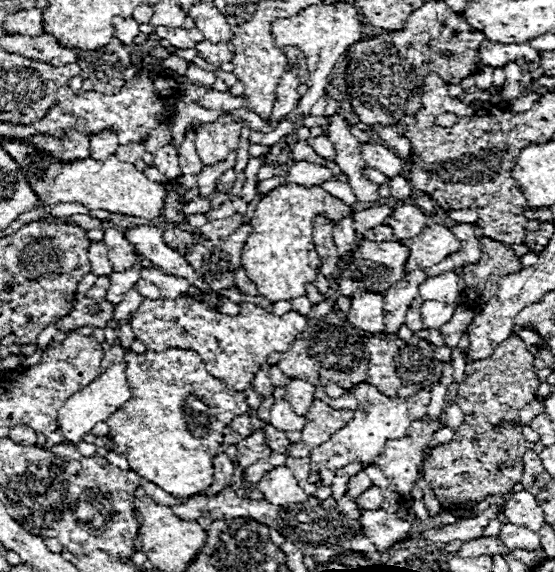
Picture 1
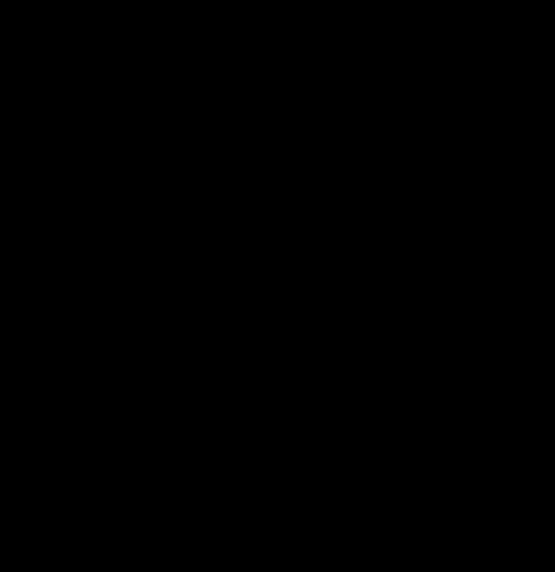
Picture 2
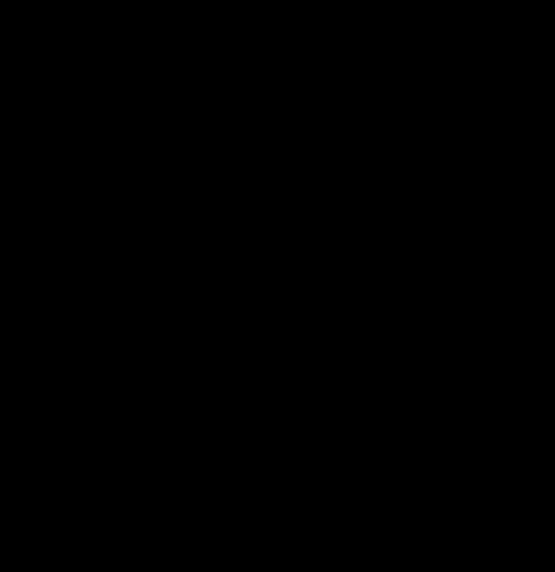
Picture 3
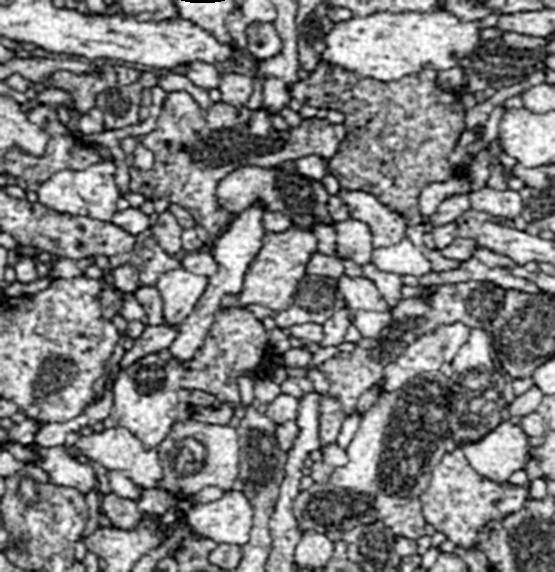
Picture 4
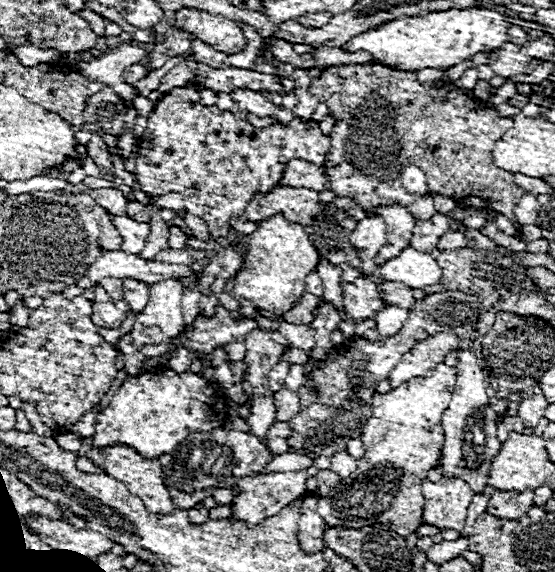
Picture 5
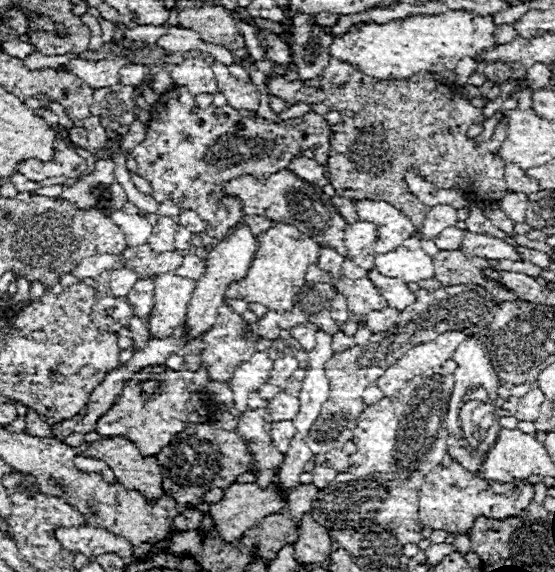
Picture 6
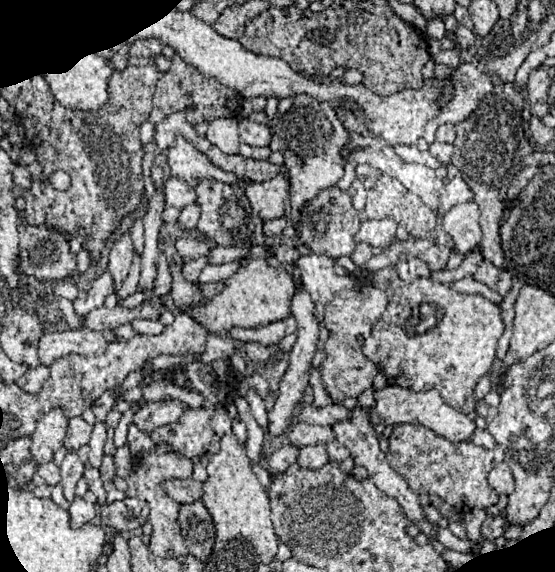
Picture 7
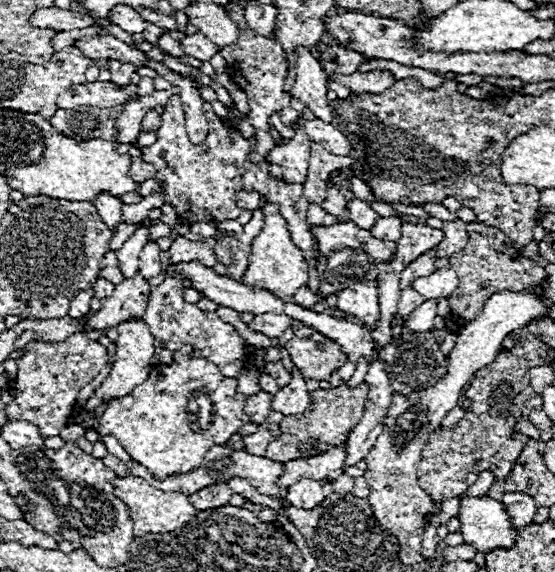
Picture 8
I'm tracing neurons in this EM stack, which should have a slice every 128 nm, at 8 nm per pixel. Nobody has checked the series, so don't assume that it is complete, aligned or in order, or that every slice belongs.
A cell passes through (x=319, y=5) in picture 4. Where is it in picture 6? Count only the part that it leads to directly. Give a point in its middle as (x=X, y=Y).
(x=310, y=46)

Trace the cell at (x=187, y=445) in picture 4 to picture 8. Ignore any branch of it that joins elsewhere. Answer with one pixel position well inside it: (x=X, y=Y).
(x=223, y=464)

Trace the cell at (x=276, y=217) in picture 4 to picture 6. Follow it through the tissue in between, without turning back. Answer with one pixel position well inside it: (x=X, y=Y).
(x=257, y=224)

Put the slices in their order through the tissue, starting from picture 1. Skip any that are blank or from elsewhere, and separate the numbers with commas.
1, 7, 8, 5, 6, 4

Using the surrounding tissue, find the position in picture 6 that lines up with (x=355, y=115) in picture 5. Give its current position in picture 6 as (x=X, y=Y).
(x=355, y=115)

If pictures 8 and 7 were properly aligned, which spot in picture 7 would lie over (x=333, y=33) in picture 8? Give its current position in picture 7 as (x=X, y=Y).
(x=20, y=317)

